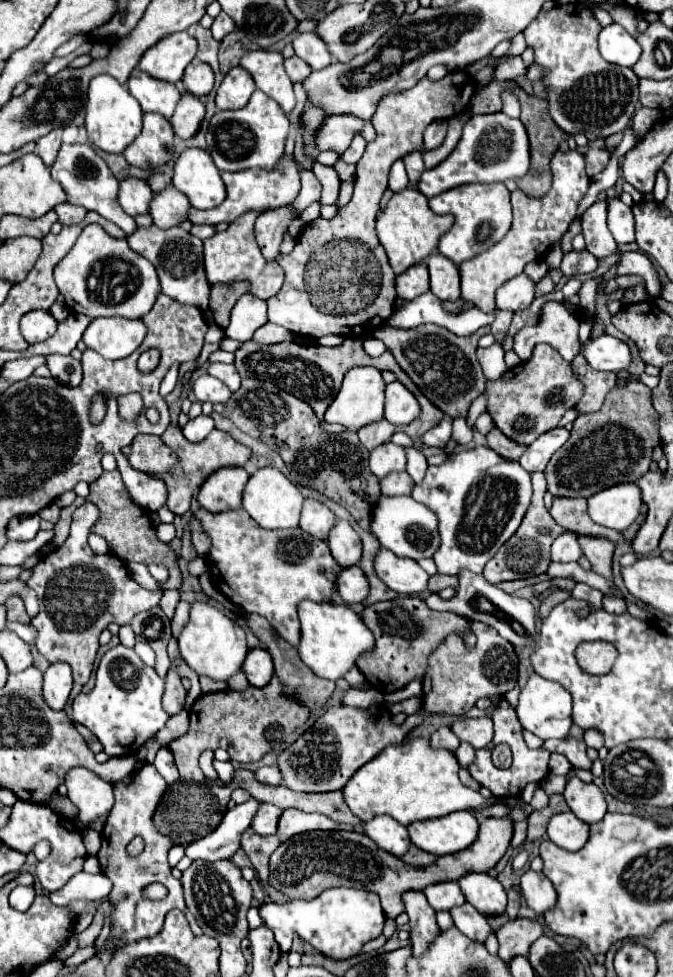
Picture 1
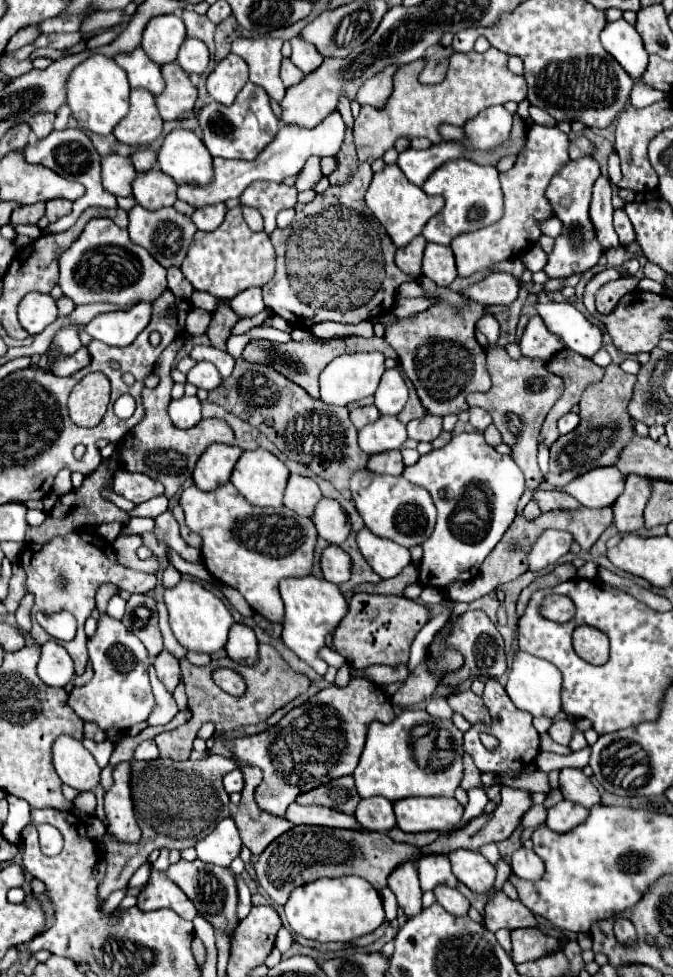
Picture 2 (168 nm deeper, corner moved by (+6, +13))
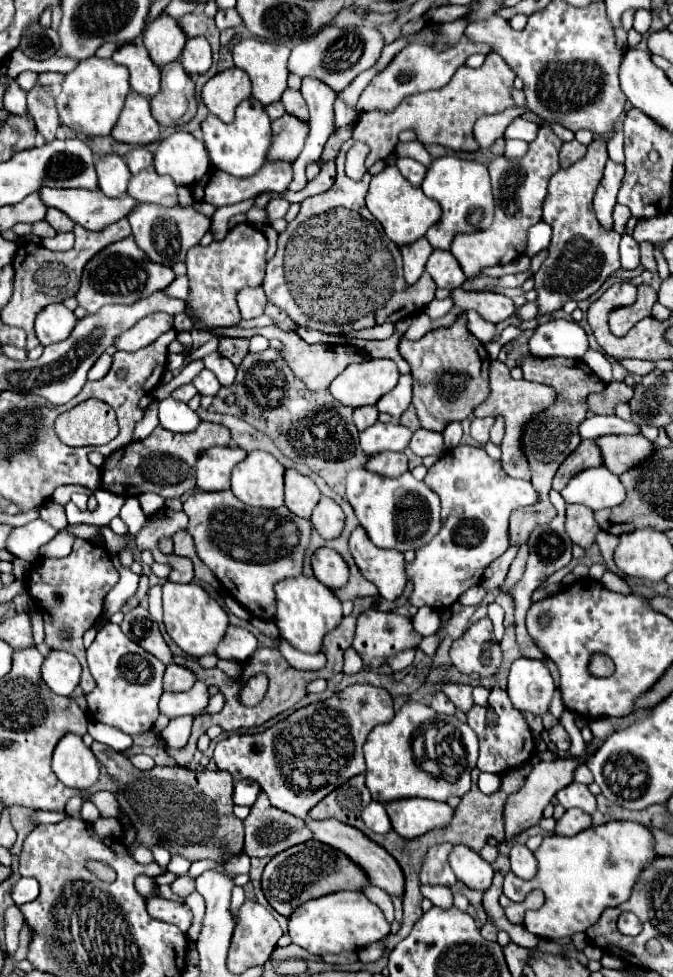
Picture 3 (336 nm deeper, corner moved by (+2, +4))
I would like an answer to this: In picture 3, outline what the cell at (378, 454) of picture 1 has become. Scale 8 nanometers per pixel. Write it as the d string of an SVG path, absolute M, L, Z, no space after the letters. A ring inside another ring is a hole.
M376 422L370 428L360 432L360 446L368 456L384 450L402 452L408 446L410 438L412 438L412 432L398 422L388 422L388 424Z

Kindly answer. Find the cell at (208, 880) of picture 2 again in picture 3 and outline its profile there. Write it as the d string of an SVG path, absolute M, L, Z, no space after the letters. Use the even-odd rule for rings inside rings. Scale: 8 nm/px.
M190 874L180 876L180 878L172 884L172 892L174 892L174 894L178 894L180 898L186 898L188 894L192 894L192 892L194 892L194 878L192 878Z

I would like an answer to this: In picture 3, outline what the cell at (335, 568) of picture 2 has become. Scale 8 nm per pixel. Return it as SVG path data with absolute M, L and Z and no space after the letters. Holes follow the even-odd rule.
M318 548L312 554L312 570L314 576L332 590L344 586L344 582L348 580L348 566L332 548Z

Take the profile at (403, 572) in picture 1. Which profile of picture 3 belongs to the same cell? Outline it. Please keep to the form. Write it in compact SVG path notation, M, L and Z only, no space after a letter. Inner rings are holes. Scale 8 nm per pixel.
M356 526L348 540L350 554L360 574L378 588L378 594L386 600L398 600L406 588L404 578L404 554L398 550L386 550L372 544L362 526Z

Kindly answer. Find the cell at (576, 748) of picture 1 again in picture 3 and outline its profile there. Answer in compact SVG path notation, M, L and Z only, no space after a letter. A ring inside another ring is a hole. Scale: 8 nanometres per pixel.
M556 724L556 726L552 726L550 728L550 740L552 740L552 744L556 744L556 748L558 750L568 750L570 748L570 738L568 738L568 732L564 730L564 726L562 724Z

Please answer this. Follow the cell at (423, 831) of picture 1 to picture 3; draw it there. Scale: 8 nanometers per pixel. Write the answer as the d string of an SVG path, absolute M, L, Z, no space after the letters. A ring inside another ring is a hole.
M406 798L392 800L384 804L392 828L404 838L416 838L428 830L442 828L452 820L454 810L446 802L424 800L424 798Z

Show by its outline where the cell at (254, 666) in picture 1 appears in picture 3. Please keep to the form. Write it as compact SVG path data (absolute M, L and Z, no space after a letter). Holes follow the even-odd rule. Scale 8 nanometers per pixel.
M228 626L224 638L220 640L220 644L216 648L216 654L218 654L218 658L246 662L254 654L256 648L258 648L258 642L256 642L254 634L250 634L246 628Z

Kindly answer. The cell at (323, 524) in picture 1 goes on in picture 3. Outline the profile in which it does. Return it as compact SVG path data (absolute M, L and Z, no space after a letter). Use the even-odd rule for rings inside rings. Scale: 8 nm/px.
M286 468L284 472L284 490L286 490L286 508L300 518L310 518L316 502L322 496L314 480L300 474L294 468Z

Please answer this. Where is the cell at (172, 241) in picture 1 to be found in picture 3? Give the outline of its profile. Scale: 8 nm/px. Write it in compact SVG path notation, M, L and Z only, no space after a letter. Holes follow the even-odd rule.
M138 204L128 216L128 222L132 226L132 236L136 244L148 254L152 262L158 264L174 264L182 262L186 258L188 248L200 242L200 238L210 230L210 218L196 212L192 206L156 206L156 204Z

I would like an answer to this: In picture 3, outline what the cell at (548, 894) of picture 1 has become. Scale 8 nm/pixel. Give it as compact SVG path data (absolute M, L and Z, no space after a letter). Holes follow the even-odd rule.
M514 844L510 850L512 872L524 880L536 876L536 858L526 844Z

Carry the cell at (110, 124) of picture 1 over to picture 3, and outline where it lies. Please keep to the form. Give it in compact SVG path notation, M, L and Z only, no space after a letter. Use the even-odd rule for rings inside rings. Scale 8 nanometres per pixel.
M92 56L78 62L78 66L64 76L60 84L60 94L56 96L56 108L62 124L70 126L72 130L86 136L106 136L110 134L116 118L120 116L128 92L128 68L116 64L112 58L104 60Z

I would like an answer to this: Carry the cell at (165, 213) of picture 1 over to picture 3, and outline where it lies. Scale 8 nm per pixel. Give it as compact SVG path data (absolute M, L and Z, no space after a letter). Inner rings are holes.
M142 170L130 178L128 194L138 202L152 202L158 206L176 206L176 184L170 176L160 176L154 170Z

